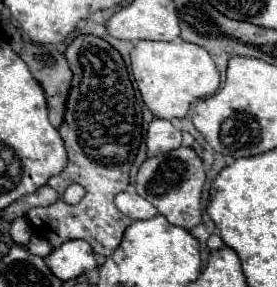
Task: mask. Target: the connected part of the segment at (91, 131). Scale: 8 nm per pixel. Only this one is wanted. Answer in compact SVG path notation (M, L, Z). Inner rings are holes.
M80 34L66 48L64 56L74 72L64 122L58 128L66 142L68 166L58 176L52 176L48 184L60 194L68 184L82 184L86 196L76 206L68 206L58 198L46 208L38 206L28 210L28 218L32 220L36 234L46 238L54 248L80 238L86 240L96 254L110 256L120 246L124 232L132 222L116 208L114 196L128 186L128 172L142 142L142 108L136 100L120 52L106 40Z

